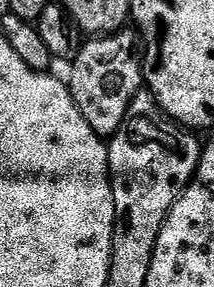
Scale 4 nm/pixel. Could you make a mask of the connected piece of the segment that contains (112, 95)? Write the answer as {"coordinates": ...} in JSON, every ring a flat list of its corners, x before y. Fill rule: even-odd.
{"coordinates":[[126,27,104,37,93,37,82,44,79,55,71,62,67,76,69,94,87,119,91,131,108,139,123,127,137,93,143,89,143,42,136,28]]}

